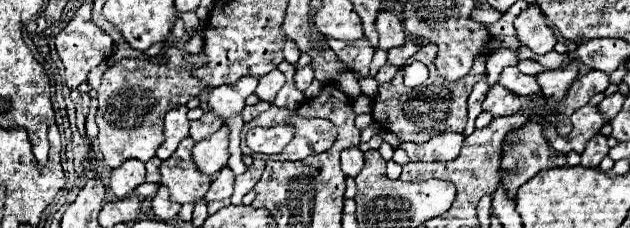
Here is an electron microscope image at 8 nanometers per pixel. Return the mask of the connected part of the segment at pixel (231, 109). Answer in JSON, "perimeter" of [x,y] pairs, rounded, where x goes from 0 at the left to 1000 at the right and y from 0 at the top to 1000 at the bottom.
{"perimeter":[[[383,338],[379,355],[367,364],[367,373],[351,373],[344,390],[332,399],[332,487],[341,496],[344,513],[351,513],[357,539],[357,557],[363,557],[363,732],[370,741],[370,759],[376,768],[379,724],[383,715],[383,654],[379,654],[379,583],[386,566],[386,513],[383,487],[389,469],[389,425],[395,425],[398,408],[405,408],[408,382],[408,346],[405,338]]]}

